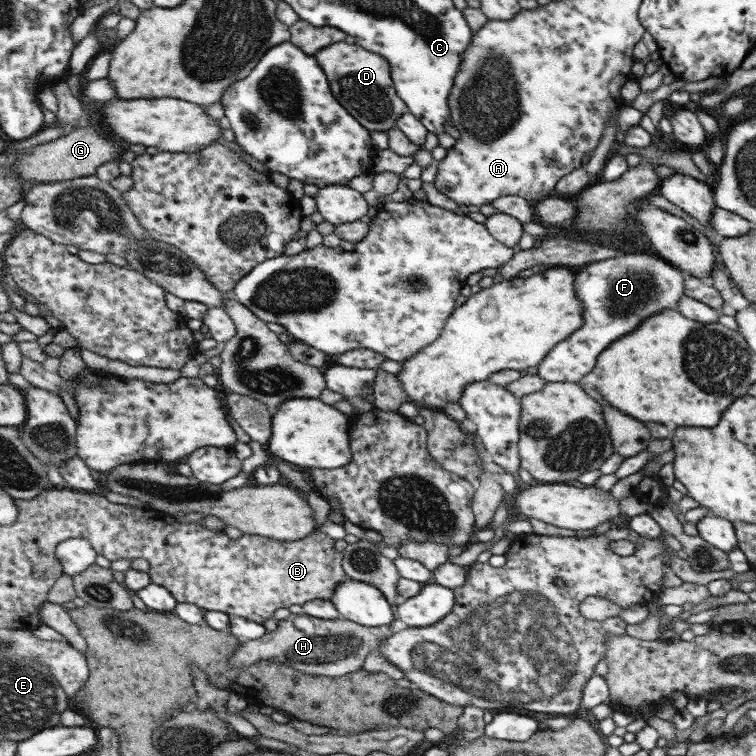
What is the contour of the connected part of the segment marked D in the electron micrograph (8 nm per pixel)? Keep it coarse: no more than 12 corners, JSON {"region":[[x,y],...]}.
{"region":[[358,44],[315,52],[335,100],[368,131],[408,112],[387,61]]}

